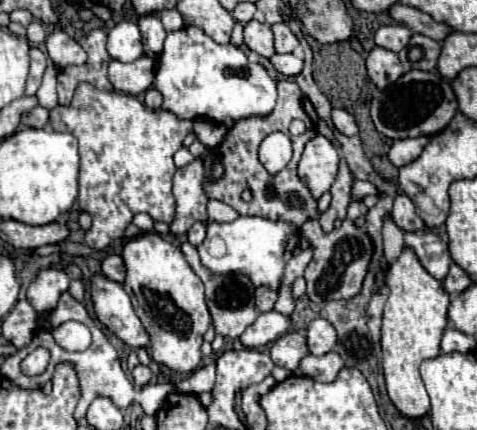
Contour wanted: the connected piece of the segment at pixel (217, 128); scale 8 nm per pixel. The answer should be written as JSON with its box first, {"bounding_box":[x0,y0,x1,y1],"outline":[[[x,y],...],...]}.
{"bounding_box":[194,120,228,148],"outline":[[[194,120],[194,134],[206,148],[216,148],[226,132],[228,128],[224,124],[214,124],[212,120]]]}

